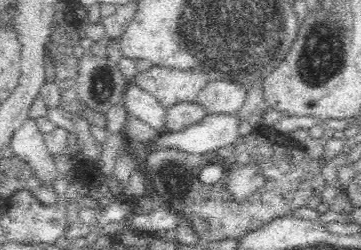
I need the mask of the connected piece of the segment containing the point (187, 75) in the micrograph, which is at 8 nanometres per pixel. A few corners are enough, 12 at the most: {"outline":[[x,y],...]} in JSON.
{"outline":[[153,66],[134,84],[165,110],[196,102],[209,82],[198,69]]}

